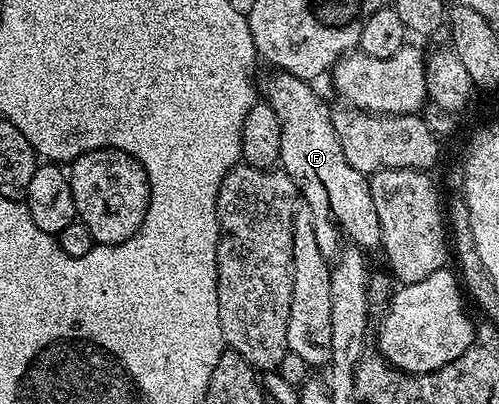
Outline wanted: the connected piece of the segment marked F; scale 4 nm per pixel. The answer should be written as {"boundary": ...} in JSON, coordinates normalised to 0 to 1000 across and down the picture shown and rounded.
{"boundary":[[[549,178],[533,203],[531,250],[553,277],[553,297],[561,297],[561,386],[557,401],[563,418],[571,421],[583,446],[593,455],[597,478],[625,515],[625,545],[633,564],[633,604],[641,604],[641,624],[661,644],[675,631],[689,592],[683,579],[695,579],[707,606],[725,611],[727,621],[756,621],[766,604],[762,545],[754,535],[754,505],[745,505],[745,475],[735,433],[713,426],[689,396],[689,376],[681,366],[681,347],[665,317],[661,295],[663,265],[653,265],[653,252],[627,223],[623,205],[611,193],[595,193],[583,183]]]}

